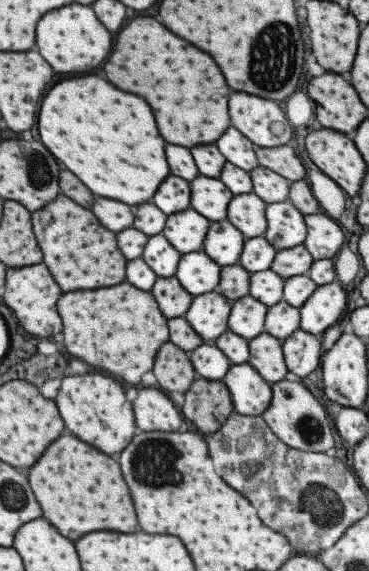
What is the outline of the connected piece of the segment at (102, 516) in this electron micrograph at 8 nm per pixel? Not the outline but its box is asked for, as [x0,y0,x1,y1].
[28,436,136,540]

